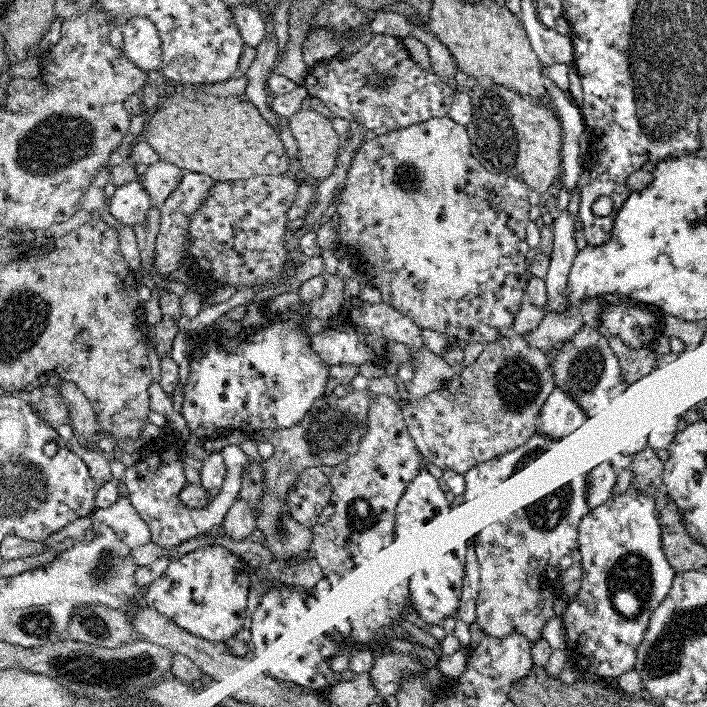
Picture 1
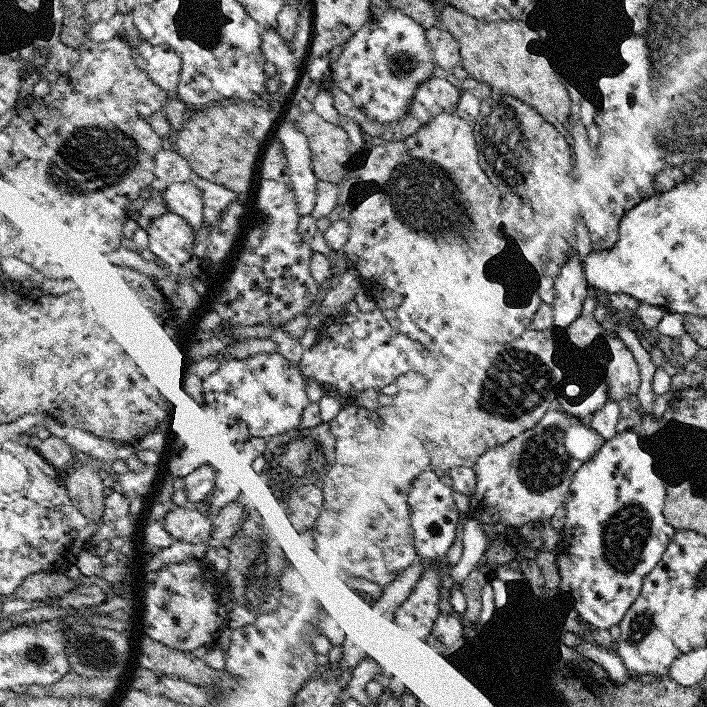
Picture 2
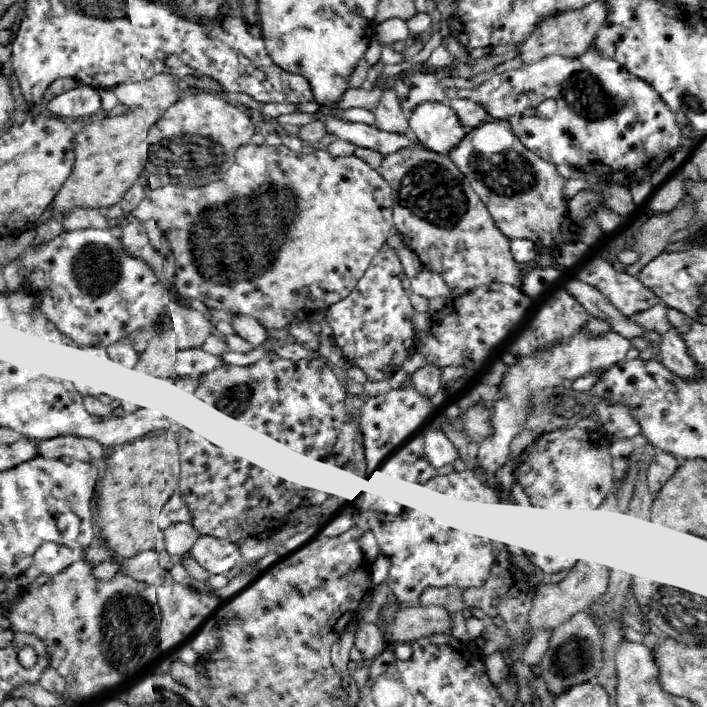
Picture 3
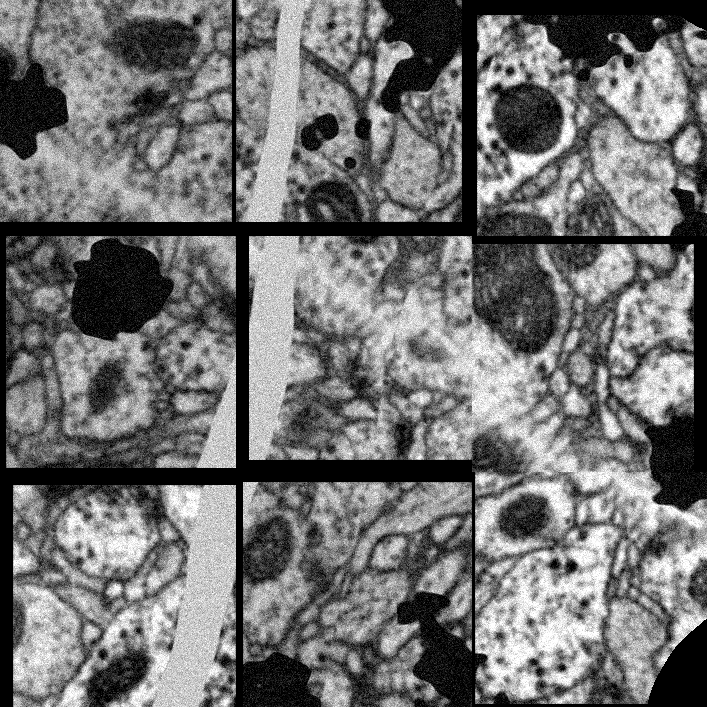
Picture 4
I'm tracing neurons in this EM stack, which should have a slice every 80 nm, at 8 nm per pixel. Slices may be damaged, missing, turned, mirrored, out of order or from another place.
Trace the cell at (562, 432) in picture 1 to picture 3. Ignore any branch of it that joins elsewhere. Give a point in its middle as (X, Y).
(438, 128)

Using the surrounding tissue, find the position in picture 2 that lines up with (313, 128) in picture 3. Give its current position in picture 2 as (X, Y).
(563, 257)

